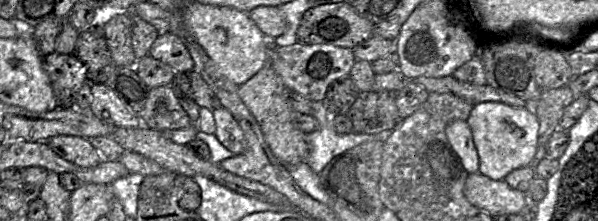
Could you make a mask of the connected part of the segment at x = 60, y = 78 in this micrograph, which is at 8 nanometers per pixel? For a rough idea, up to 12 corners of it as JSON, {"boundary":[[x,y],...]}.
{"boundary":[[72,54],[41,56],[56,108],[76,106],[87,81]]}

